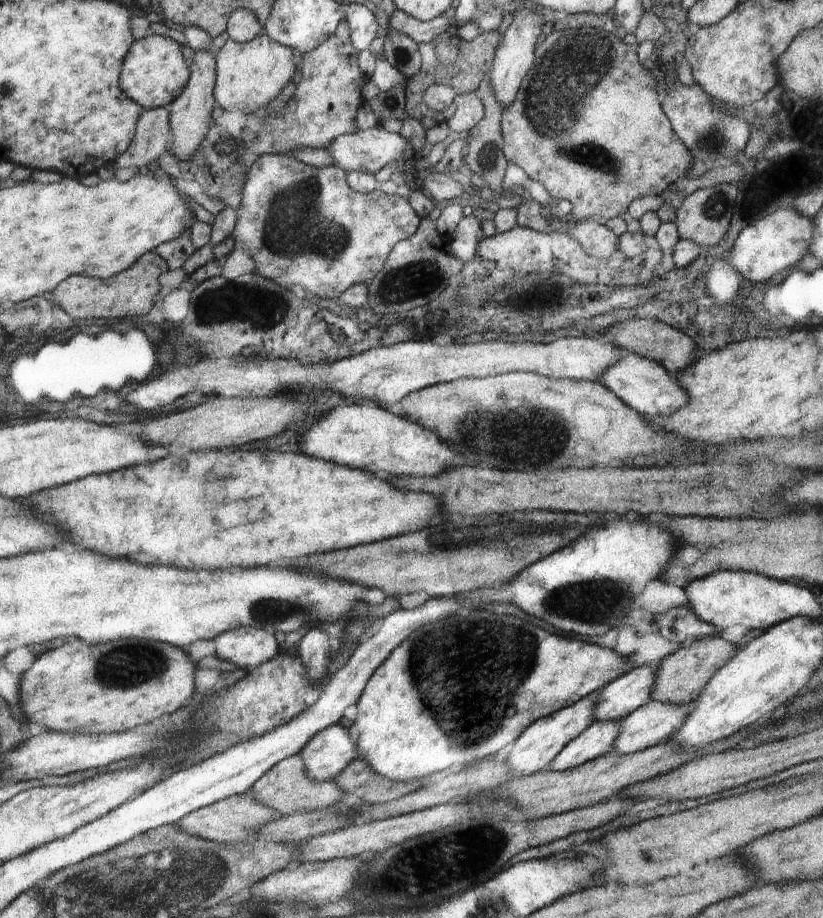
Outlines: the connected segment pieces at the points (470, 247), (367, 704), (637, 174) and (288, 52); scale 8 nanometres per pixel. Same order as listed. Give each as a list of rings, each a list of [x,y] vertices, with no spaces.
[[[474,216],[462,217],[448,240],[451,251],[460,260],[465,264],[472,262],[477,257],[478,245],[482,240],[481,221]]]
[[[480,610],[480,612],[468,614],[468,616],[450,616],[448,620],[440,620],[436,624],[426,624],[424,628],[418,628],[416,632],[412,632],[412,635],[408,636],[408,640],[404,640],[372,674],[356,703],[359,716],[356,716],[352,727],[353,739],[360,752],[360,758],[367,760],[370,768],[380,776],[384,776],[388,780],[396,780],[396,782],[419,780],[430,774],[445,771],[447,768],[456,770],[498,757],[501,749],[519,739],[536,720],[544,719],[544,716],[555,715],[557,711],[579,703],[586,696],[607,687],[609,683],[630,671],[634,665],[630,658],[620,656],[615,649],[588,644],[576,636],[560,638],[560,636],[544,632],[542,628],[536,628],[534,624],[518,620],[511,615],[502,614],[500,616],[500,614],[490,614],[490,612]]]
[[[604,28],[554,32],[536,48],[535,64],[524,78],[516,100],[501,112],[503,153],[508,162],[517,164],[542,184],[553,199],[569,200],[573,208],[568,222],[622,218],[633,200],[661,195],[694,166],[692,152],[672,132],[660,108],[656,80],[638,62],[638,46],[638,42],[625,44],[615,32]]]
[[[259,32],[254,39],[247,43],[237,43],[232,39],[228,39],[216,54],[216,64],[219,69],[219,79],[216,80],[215,90],[217,104],[228,112],[238,110],[238,112],[243,112],[244,114],[250,114],[260,108],[266,108],[270,102],[279,98],[283,88],[292,82],[292,76],[296,72],[296,62],[301,58],[302,56],[296,58],[293,48],[272,40],[266,32]]]

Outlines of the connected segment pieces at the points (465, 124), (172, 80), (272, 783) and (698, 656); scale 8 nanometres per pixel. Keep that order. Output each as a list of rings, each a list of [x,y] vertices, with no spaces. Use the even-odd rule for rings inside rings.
[[[475,93],[456,94],[447,124],[452,132],[456,131],[462,135],[470,134],[484,115],[483,102]]]
[[[148,32],[144,38],[136,40],[132,56],[128,56],[128,60],[124,59],[124,92],[128,92],[133,101],[143,105],[144,110],[158,106],[167,107],[183,94],[183,90],[190,83],[190,66],[186,66],[180,46],[178,41]]]
[[[292,755],[288,759],[277,763],[275,767],[268,771],[255,785],[250,788],[248,794],[260,804],[266,804],[274,808],[279,816],[292,815],[299,811],[316,811],[317,809],[332,809],[334,804],[340,800],[347,800],[348,796],[338,790],[338,784],[332,780],[324,782],[314,782],[306,776],[304,770],[304,760],[300,755]]]
[[[710,635],[703,640],[693,640],[688,647],[680,648],[666,656],[656,668],[656,681],[651,700],[664,704],[689,704],[696,701],[707,687],[708,681],[722,668],[739,649],[734,643],[718,635]]]

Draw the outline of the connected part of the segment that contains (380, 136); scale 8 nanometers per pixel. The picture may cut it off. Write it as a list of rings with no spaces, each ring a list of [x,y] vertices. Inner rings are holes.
[[[378,125],[356,133],[340,135],[326,150],[331,154],[334,166],[343,168],[344,172],[364,171],[374,175],[390,162],[400,164],[406,147],[406,141],[399,134],[390,133]]]

